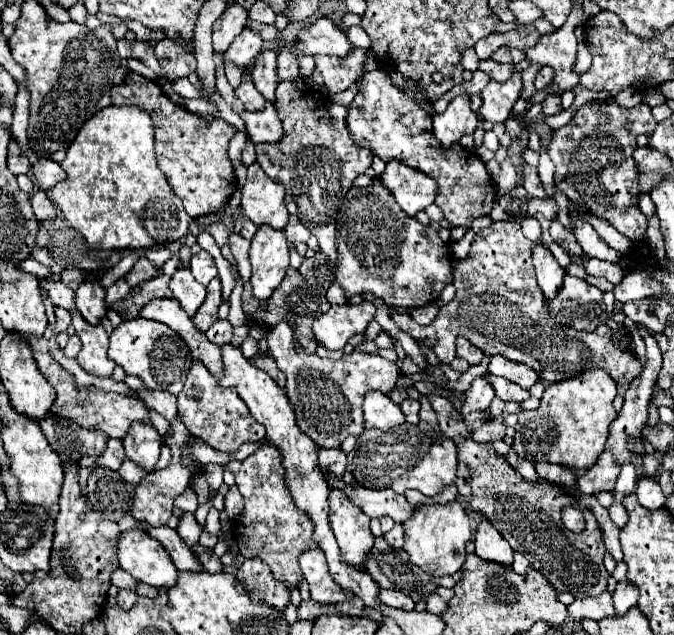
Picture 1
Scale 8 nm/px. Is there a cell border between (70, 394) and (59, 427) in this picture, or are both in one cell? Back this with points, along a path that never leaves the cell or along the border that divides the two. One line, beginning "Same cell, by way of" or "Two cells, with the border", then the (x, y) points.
Two cells, with the border (52, 411), (55, 414), (59, 414), (59, 416), (71, 418), (71, 420), (74, 420), (79, 426), (87, 430), (103, 430), (110, 439)

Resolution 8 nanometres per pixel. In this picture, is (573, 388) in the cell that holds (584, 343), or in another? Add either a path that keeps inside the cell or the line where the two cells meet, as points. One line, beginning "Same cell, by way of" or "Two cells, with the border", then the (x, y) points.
Two cells, with the border (549, 384), (575, 378), (579, 374), (592, 372), (596, 369), (605, 370), (613, 378), (618, 388), (617, 396), (614, 399), (614, 407), (618, 413)

